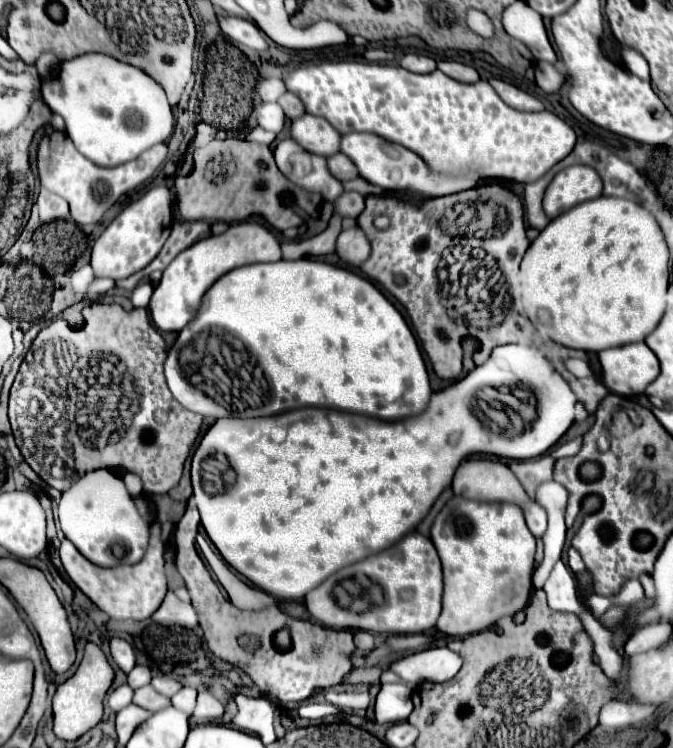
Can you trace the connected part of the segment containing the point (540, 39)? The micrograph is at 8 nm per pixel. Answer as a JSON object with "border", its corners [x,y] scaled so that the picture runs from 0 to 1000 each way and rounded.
{"border":[[[767,1],[749,15],[746,31],[752,44],[761,52],[779,57],[799,82],[814,84],[826,82],[826,71],[814,55],[805,23],[793,12],[788,12],[779,1]]]}

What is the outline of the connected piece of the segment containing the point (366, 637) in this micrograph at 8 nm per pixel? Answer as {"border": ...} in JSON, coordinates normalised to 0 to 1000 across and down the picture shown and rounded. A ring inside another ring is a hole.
{"border":[[[541,844],[526,846],[526,860],[535,870],[544,870],[544,873],[556,868],[556,852],[550,846],[541,846]]]}

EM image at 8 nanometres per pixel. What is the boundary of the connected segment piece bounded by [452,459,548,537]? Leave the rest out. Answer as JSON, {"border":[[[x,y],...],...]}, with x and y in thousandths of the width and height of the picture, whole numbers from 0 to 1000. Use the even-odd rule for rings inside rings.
{"border":[[[689,614],[681,622],[678,632],[675,632],[672,654],[675,654],[678,662],[686,662],[692,667],[764,672],[764,675],[770,675],[776,680],[776,686],[782,691],[782,699],[785,699],[785,707],[790,710],[793,718],[805,718],[808,710],[811,710],[811,697],[814,697],[811,680],[782,662],[782,656],[776,654],[776,648],[764,638],[764,632],[749,619],[743,619],[743,616],[731,616],[731,614]]]}

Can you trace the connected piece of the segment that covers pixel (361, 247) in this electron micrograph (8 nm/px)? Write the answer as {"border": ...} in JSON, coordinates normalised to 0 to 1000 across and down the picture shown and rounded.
{"border":[[[523,303],[505,311],[499,322],[499,338],[520,354],[535,354],[550,341],[550,325],[535,303]]]}

